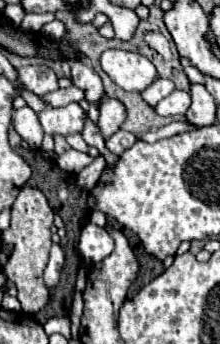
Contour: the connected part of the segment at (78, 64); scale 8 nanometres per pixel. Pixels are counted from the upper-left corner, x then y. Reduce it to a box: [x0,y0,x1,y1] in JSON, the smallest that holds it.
[71,59,103,103]

